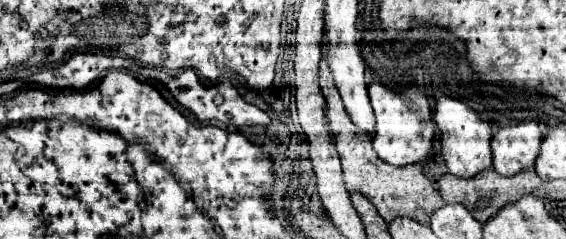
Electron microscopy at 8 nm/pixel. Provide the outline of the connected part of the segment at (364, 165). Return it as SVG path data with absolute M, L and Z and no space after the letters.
M324 41L322 43L322 59L320 59L320 87L322 87L322 93L328 103L326 111L328 111L330 133L336 139L336 149L338 149L338 155L342 161L346 189L360 191L364 197L368 197L370 203L378 209L378 213L386 221L390 221L396 215L402 215L402 217L412 217L420 223L428 223L432 211L436 211L436 207L444 205L440 191L424 175L420 163L394 167L376 155L376 151L372 147L372 135L358 131L356 125L352 123L352 119L348 117L348 113L344 111L344 103L338 95L338 89L332 79L332 71L328 69L328 63L326 63L326 53L328 53L328 43Z

